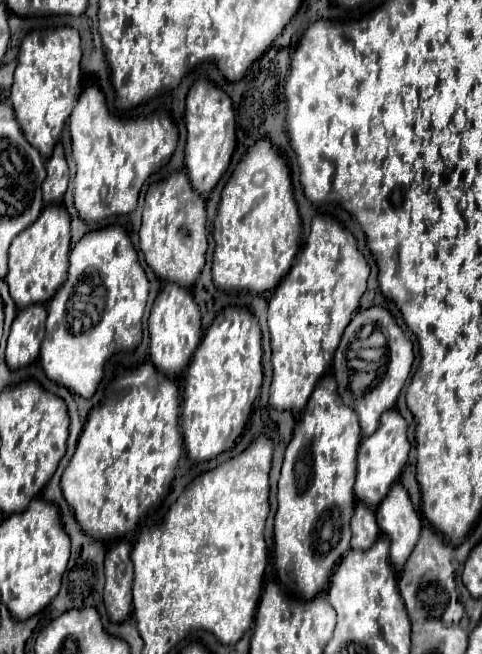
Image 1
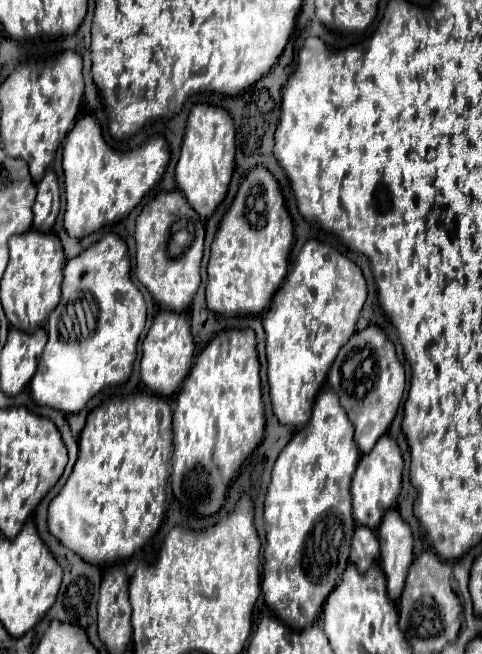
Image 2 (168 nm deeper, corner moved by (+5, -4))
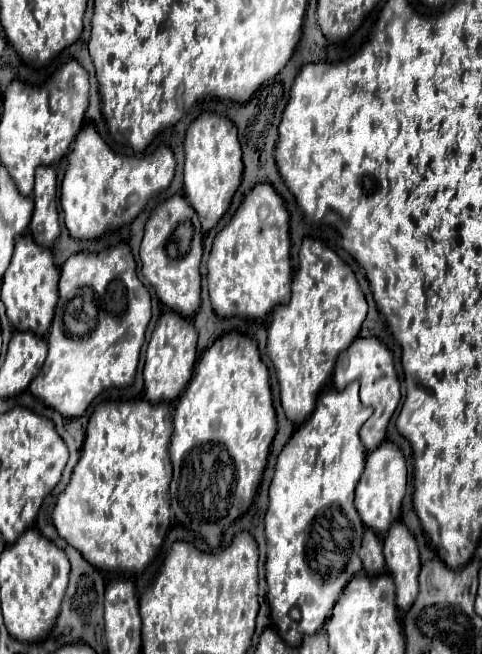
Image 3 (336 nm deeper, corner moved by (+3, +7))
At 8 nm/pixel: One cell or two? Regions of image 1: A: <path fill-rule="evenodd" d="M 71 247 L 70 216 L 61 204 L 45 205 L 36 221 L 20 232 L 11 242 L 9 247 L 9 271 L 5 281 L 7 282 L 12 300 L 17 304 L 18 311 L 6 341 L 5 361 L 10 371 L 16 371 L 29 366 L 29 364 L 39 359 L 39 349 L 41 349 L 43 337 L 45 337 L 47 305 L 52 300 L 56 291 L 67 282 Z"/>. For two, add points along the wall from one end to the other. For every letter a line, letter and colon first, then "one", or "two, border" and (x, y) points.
A: two, border (46, 305), (34, 303), (18, 310)

